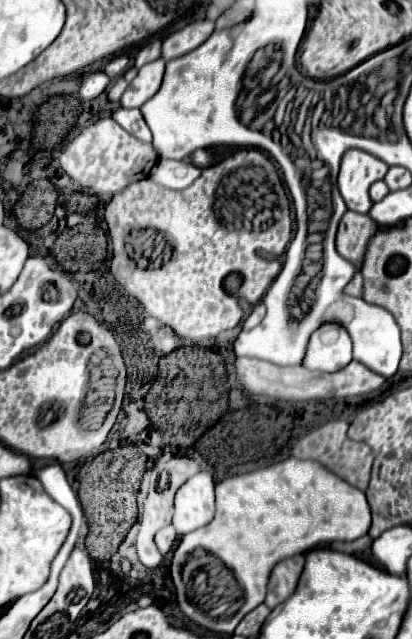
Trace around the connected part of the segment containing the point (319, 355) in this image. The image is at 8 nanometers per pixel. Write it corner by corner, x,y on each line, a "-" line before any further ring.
323,324
311,334
303,366
315,372
337,372
351,362
351,338
339,324

